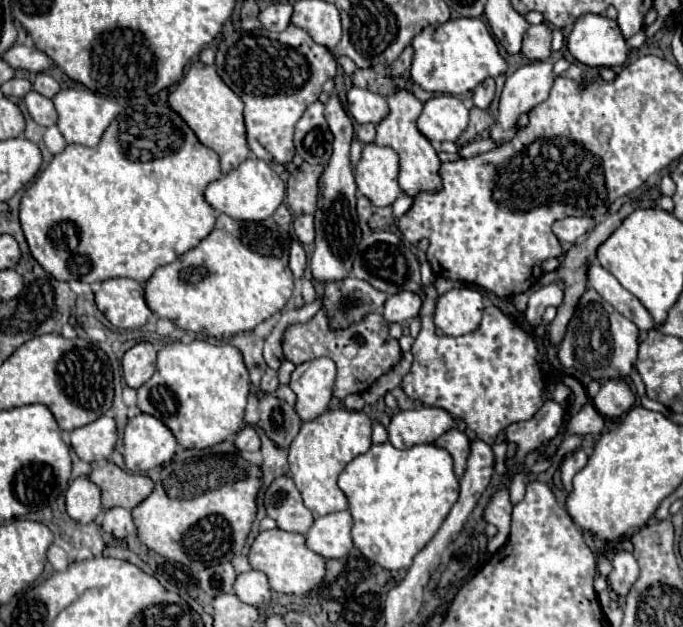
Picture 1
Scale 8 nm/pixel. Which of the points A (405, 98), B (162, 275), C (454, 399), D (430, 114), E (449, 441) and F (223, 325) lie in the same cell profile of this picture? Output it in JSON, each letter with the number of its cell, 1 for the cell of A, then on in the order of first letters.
{"A":1,"B":2,"C":3,"D":4,"E":5,"F":2}

